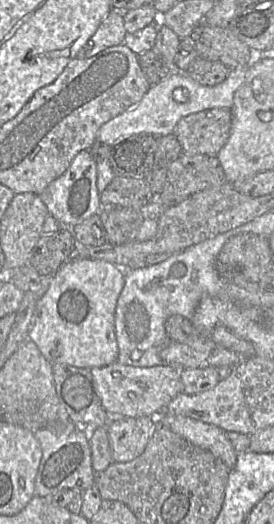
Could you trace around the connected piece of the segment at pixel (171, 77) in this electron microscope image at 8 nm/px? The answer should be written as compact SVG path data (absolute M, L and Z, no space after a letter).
M248 66L230 69L227 78L214 86L201 85L185 73L172 71L162 81L152 85L134 107L104 123L97 133L97 140L113 146L121 139L140 133L161 137L174 133L178 121L185 116L213 108L231 109L235 92L244 83L247 69Z

